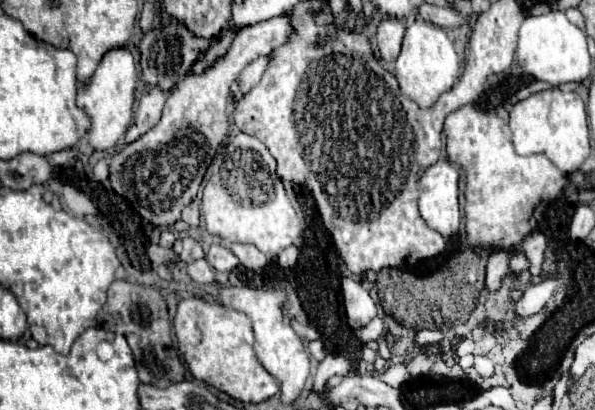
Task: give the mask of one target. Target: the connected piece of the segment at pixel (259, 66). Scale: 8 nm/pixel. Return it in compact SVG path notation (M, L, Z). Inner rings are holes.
M269 55L257 57L255 61L251 61L251 63L243 69L243 73L241 73L241 77L239 77L239 89L241 89L241 93L247 93L251 87L255 87L255 85L259 83L263 71L265 71L267 65L269 65L269 59L271 59Z

